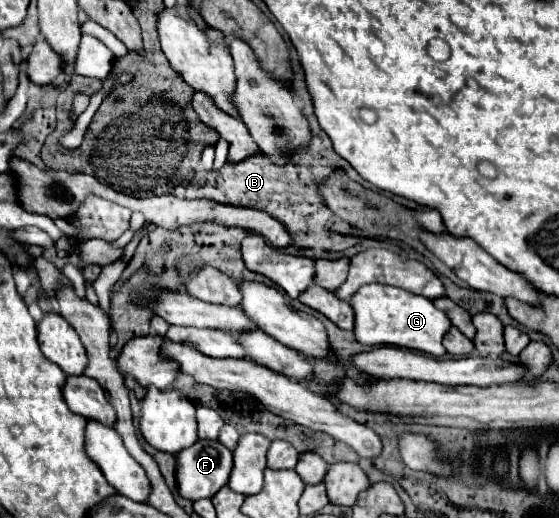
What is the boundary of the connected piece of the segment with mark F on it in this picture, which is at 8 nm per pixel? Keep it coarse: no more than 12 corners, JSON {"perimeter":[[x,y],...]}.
{"perimeter":[[198,439],[176,455],[182,497],[212,497],[228,483],[232,451]]}

